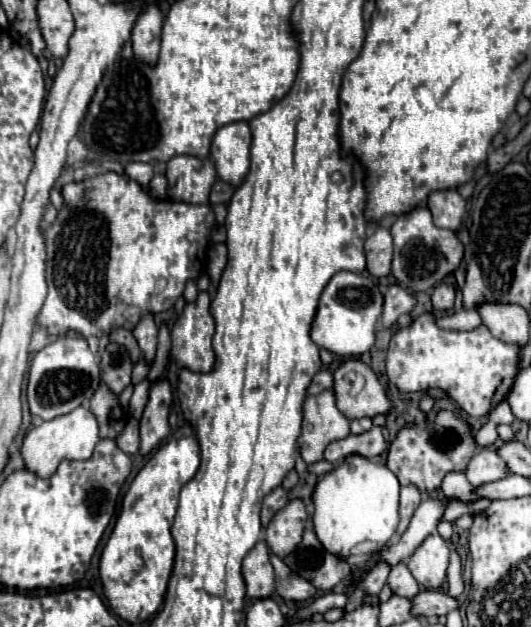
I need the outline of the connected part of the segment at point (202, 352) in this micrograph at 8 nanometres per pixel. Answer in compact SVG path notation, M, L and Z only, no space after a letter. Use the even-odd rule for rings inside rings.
M200 292L198 298L184 306L182 314L172 326L172 358L180 368L188 368L192 372L210 372L214 366L212 352L212 336L214 336L214 318L210 316L210 296L208 292Z

